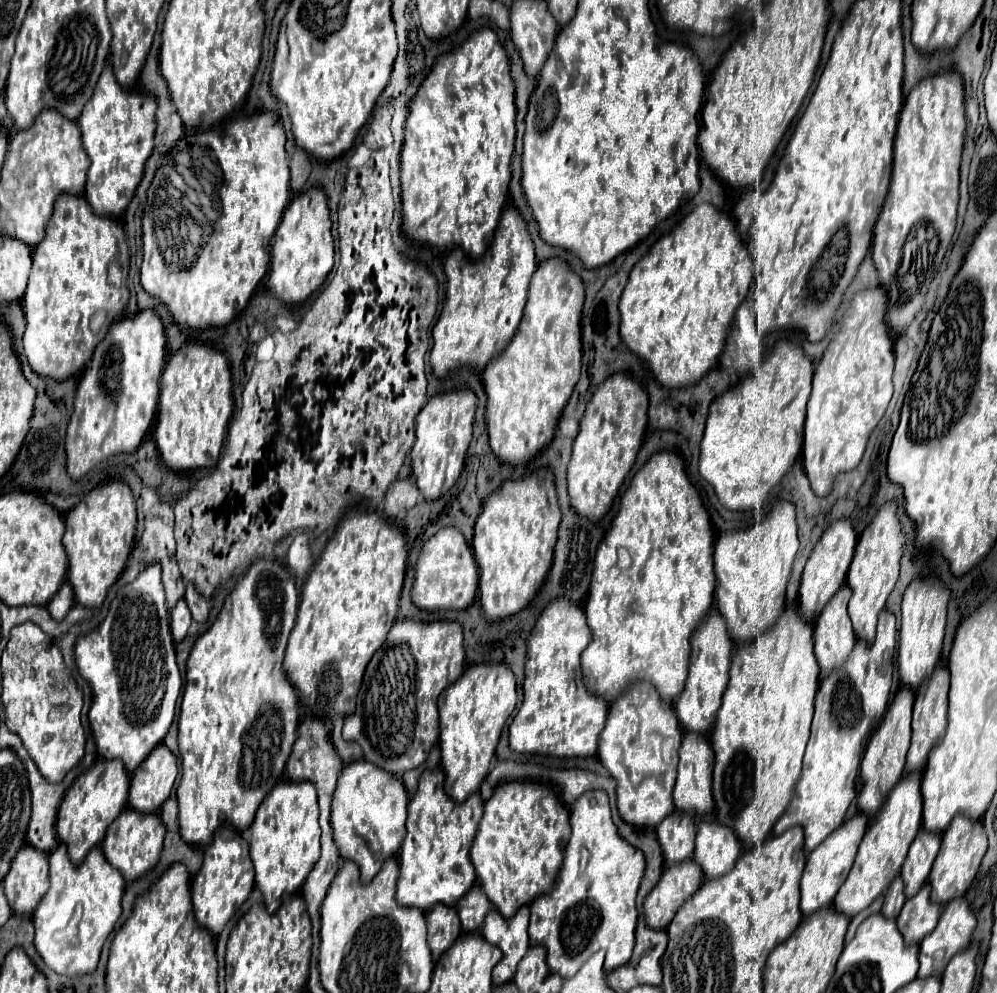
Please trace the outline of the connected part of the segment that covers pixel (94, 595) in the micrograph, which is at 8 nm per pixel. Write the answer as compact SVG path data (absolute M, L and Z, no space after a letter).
M111 481L93 489L75 509L67 513L65 525L67 531L63 543L69 555L69 583L75 591L75 601L83 607L97 609L103 605L109 587L123 573L135 543L137 509L129 485Z

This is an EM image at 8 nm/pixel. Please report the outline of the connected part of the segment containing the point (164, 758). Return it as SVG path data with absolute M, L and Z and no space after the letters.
M155 747L133 773L129 805L133 811L157 813L167 801L177 777L177 757L165 747Z

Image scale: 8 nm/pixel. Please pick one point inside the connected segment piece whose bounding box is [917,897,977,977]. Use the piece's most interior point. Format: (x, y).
(953, 934)

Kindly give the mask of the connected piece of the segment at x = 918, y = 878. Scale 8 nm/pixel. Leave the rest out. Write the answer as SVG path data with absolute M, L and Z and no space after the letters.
M919 829L915 841L911 843L909 855L903 863L901 869L901 879L905 883L905 895L907 899L911 899L913 895L919 893L919 889L925 885L931 865L937 857L941 845L941 835L939 833L931 833L927 829Z

